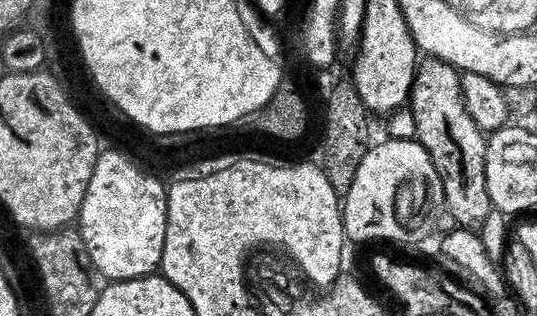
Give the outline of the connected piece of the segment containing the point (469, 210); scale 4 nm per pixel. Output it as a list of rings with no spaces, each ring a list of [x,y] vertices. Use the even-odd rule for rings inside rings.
[[[425,60],[413,81],[411,116],[417,125],[416,141],[427,148],[445,185],[445,205],[458,227],[481,228],[494,211],[487,192],[487,138],[471,120],[463,100],[461,74],[446,62]]]

